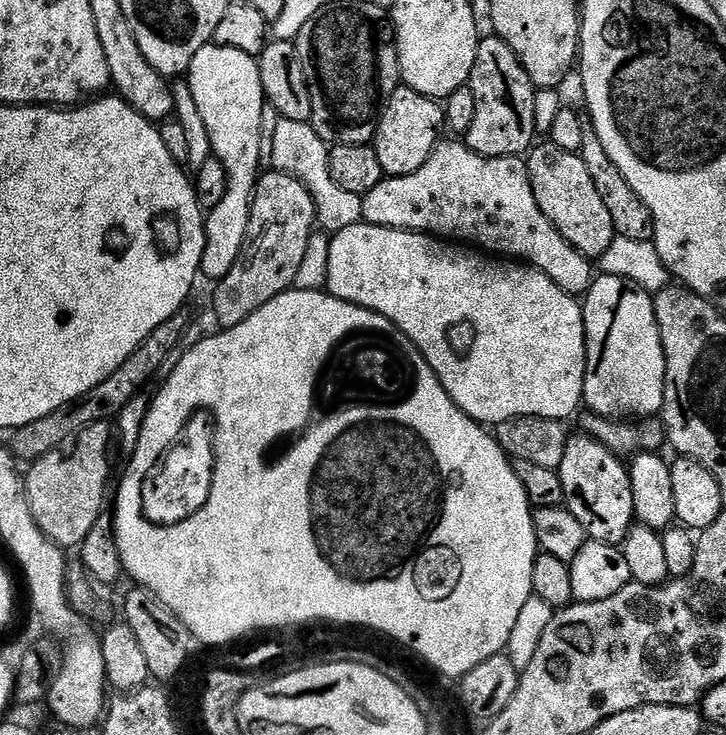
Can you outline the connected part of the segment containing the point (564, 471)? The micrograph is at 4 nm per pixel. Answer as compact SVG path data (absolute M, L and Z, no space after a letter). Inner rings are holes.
M587 434L567 437L565 454L558 469L562 478L564 504L578 518L589 540L603 544L623 545L626 534L637 523L634 510L634 490L630 486L628 464L605 444Z

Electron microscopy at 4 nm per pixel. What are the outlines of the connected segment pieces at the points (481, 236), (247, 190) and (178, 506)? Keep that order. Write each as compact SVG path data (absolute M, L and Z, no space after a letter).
M456 138L437 144L430 158L426 158L424 165L414 170L414 174L389 176L374 186L374 190L364 196L363 223L383 228L403 228L405 232L422 232L452 242L467 242L485 253L500 258L515 258L519 263L537 268L563 292L577 298L587 293L594 279L593 261L574 250L574 246L558 234L550 218L542 214L538 202L534 202L527 163L518 156L479 156L468 149L467 143Z
M213 42L198 50L194 62L190 62L186 78L194 93L194 103L198 105L198 114L202 114L202 122L206 125L206 134L210 134L212 155L226 166L228 175L226 198L210 209L204 222L204 253L200 263L201 273L205 277L208 275L212 282L218 282L230 274L246 242L246 226L250 226L256 182L262 175L260 155L266 152L266 101L257 57L230 46Z
M196 412L184 428L180 440L170 448L163 462L142 486L144 516L152 524L181 524L209 500L215 468L215 424L211 413Z

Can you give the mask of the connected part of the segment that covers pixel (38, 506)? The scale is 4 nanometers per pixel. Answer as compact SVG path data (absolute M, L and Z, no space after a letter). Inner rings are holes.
M94 420L81 428L74 436L63 440L53 452L47 452L37 460L31 461L29 472L24 476L24 492L28 495L28 505L34 514L34 522L59 548L79 549L80 544L90 534L94 522L105 515L104 495L108 492L108 479L112 476L112 464L108 461L108 451L114 448L114 428L111 423Z

